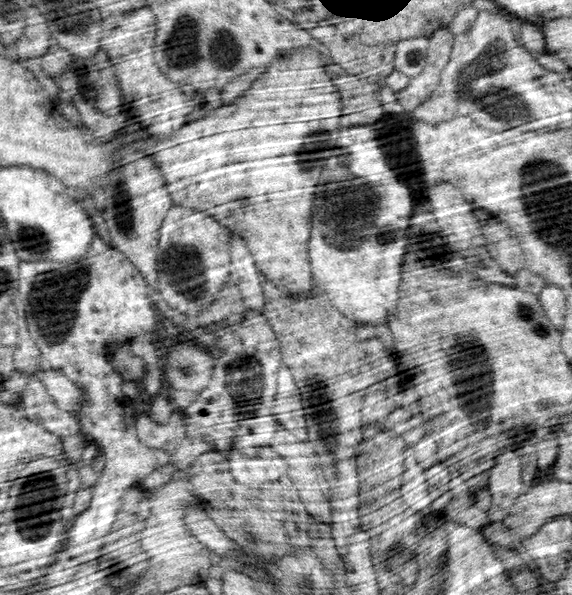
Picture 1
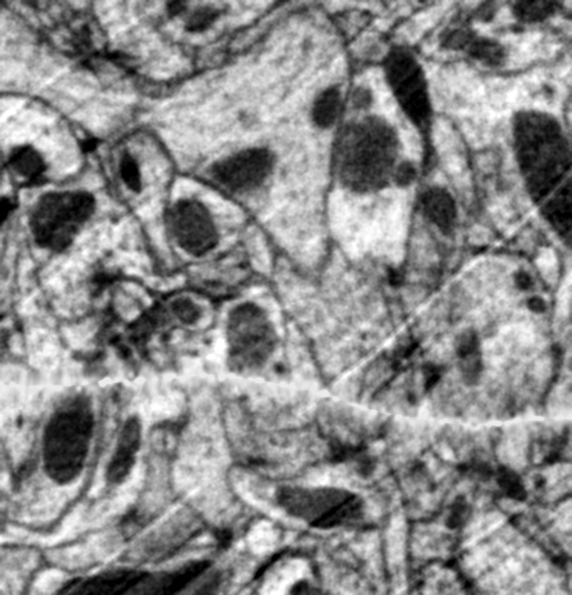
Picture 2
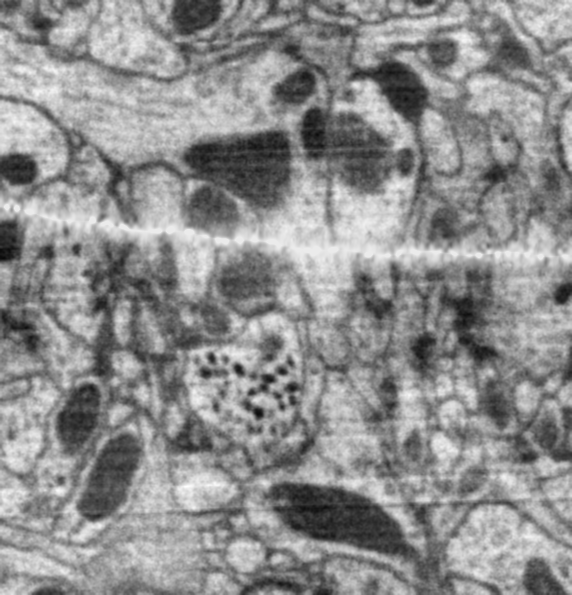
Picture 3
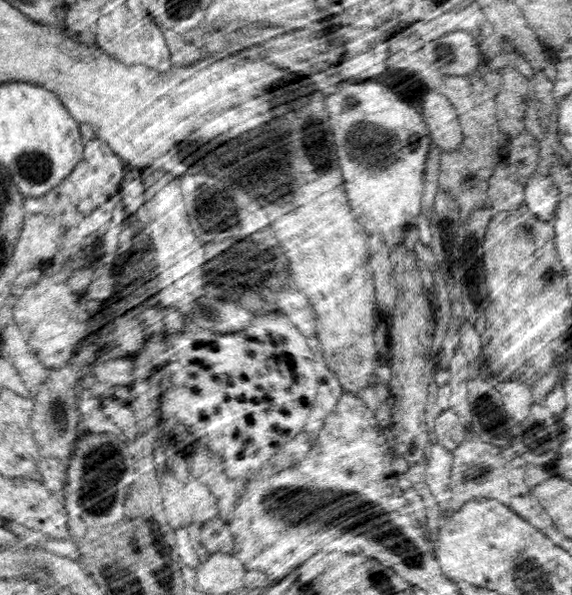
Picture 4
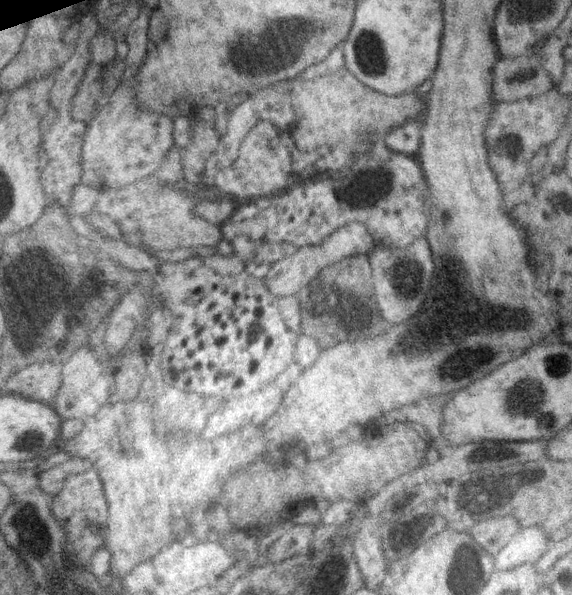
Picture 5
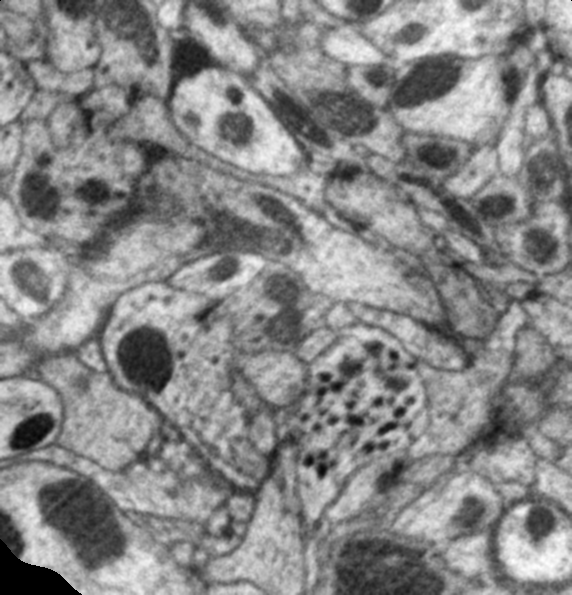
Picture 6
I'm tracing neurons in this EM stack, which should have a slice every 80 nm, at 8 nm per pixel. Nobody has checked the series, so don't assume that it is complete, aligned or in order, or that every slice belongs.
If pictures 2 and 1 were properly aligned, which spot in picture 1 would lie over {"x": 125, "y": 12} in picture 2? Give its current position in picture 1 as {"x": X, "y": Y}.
{"x": 134, "y": 61}

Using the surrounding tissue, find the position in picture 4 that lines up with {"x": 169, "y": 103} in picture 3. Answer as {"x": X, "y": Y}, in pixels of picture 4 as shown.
{"x": 164, "y": 94}

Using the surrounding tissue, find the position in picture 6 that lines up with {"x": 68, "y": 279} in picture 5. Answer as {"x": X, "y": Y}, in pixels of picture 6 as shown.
{"x": 349, "y": 575}

